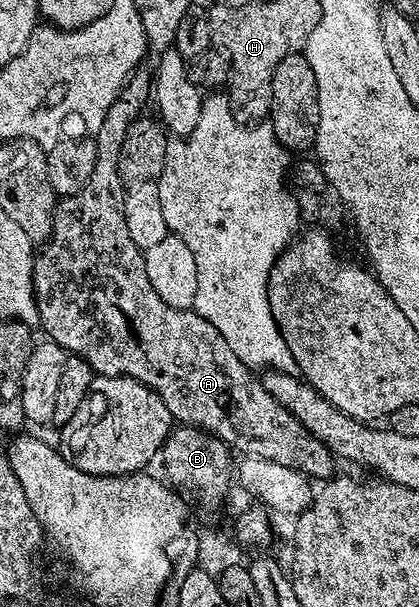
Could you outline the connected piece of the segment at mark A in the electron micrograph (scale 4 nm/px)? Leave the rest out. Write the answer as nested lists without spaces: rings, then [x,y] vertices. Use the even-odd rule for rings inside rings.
[[[142,65],[130,75],[129,80],[121,88],[121,92],[117,94],[117,99],[111,105],[111,109],[107,109],[107,113],[103,117],[103,125],[99,125],[99,129],[95,133],[97,140],[95,170],[91,172],[91,178],[87,181],[87,185],[83,185],[83,189],[79,189],[79,193],[64,196],[57,206],[53,208],[53,231],[33,260],[33,292],[37,298],[39,327],[42,327],[49,334],[46,336],[52,342],[60,345],[69,355],[77,355],[83,361],[87,361],[87,365],[91,365],[91,369],[97,375],[123,375],[126,379],[139,381],[144,387],[154,391],[163,401],[163,405],[167,405],[167,409],[173,414],[174,420],[178,424],[200,427],[202,431],[208,431],[209,434],[214,435],[217,439],[229,444],[234,452],[242,451],[240,453],[242,456],[275,461],[279,465],[297,468],[310,480],[321,479],[320,481],[328,481],[334,478],[335,475],[335,471],[333,471],[333,463],[335,463],[333,452],[325,447],[323,441],[317,440],[292,413],[264,388],[262,380],[254,374],[246,363],[239,361],[239,357],[235,357],[235,352],[231,349],[231,345],[227,345],[227,341],[223,341],[219,329],[215,329],[215,325],[211,325],[211,321],[207,321],[197,311],[192,309],[184,311],[183,309],[175,309],[171,305],[167,305],[167,301],[163,301],[163,297],[159,297],[159,293],[155,293],[155,288],[151,285],[151,281],[147,281],[147,269],[145,268],[145,256],[142,248],[137,247],[135,241],[131,241],[131,233],[127,233],[127,221],[125,220],[125,193],[127,187],[122,180],[121,170],[119,169],[119,153],[123,153],[123,137],[127,137],[127,129],[144,112],[141,110],[145,107],[145,98],[147,100],[150,98],[153,89],[154,72],[150,68],[148,71],[147,67]]]

